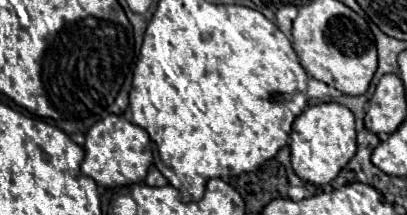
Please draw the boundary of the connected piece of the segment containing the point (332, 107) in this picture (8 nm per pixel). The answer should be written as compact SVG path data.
M320 103L306 107L306 111L292 125L290 157L296 175L314 185L330 183L356 153L356 129L354 115L348 107L338 103Z

